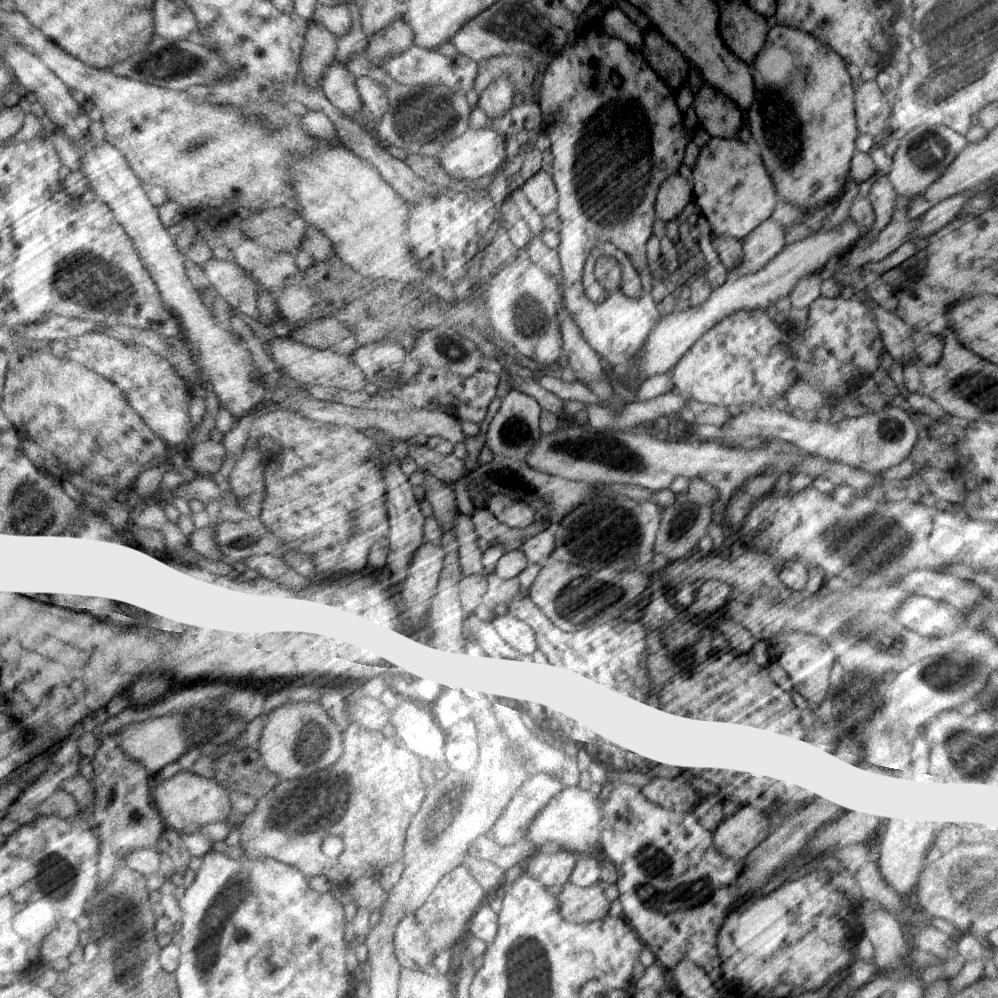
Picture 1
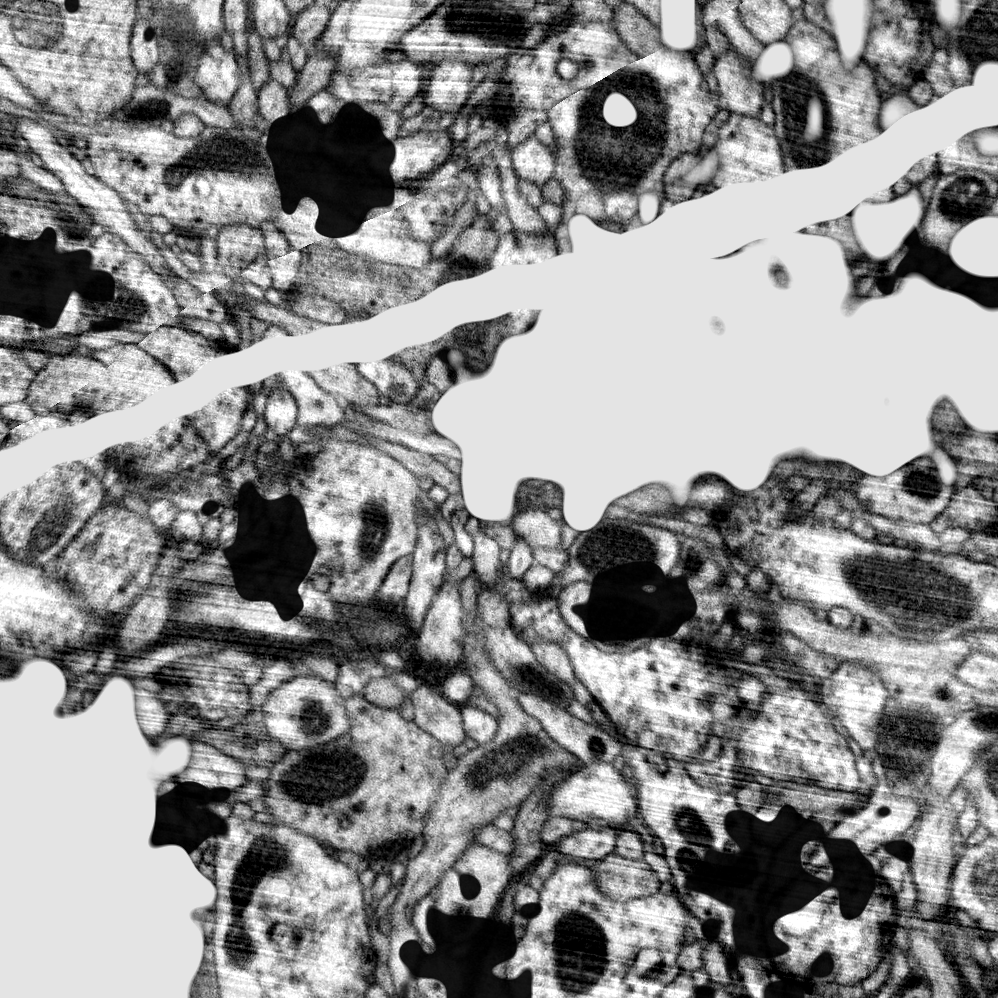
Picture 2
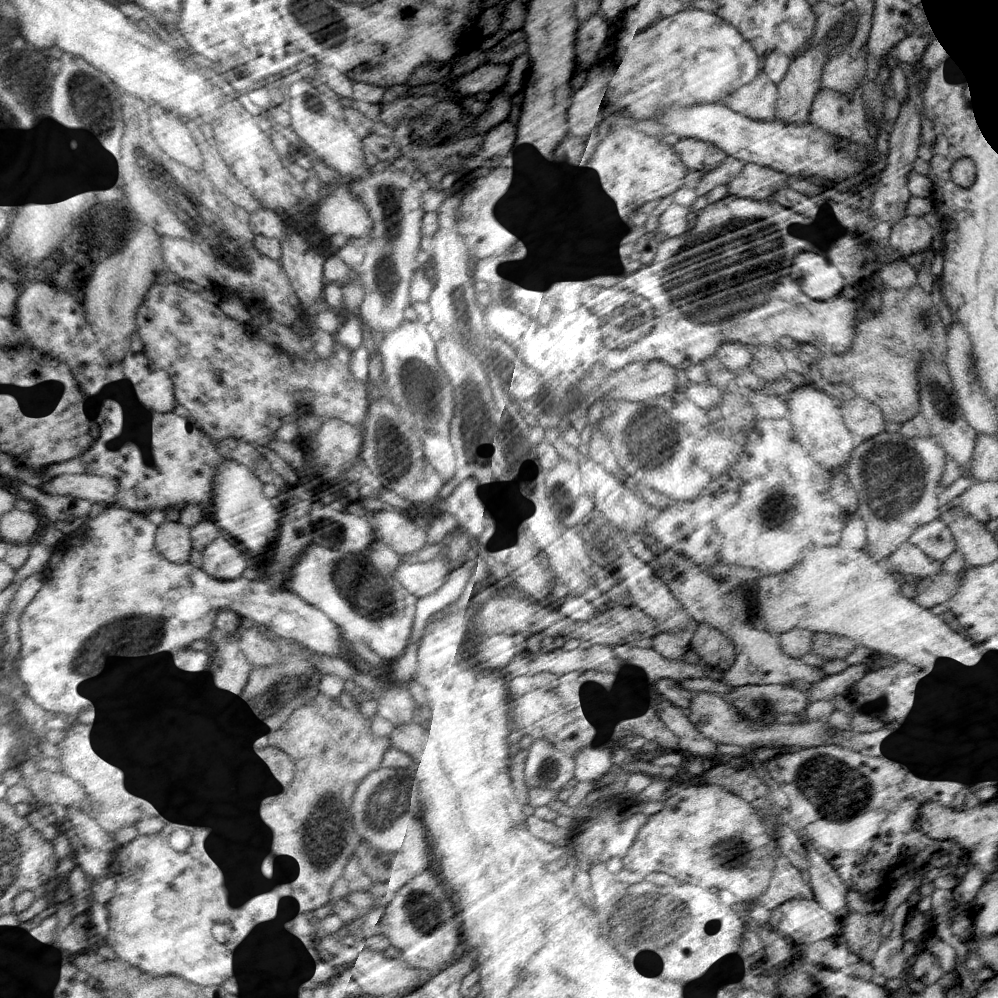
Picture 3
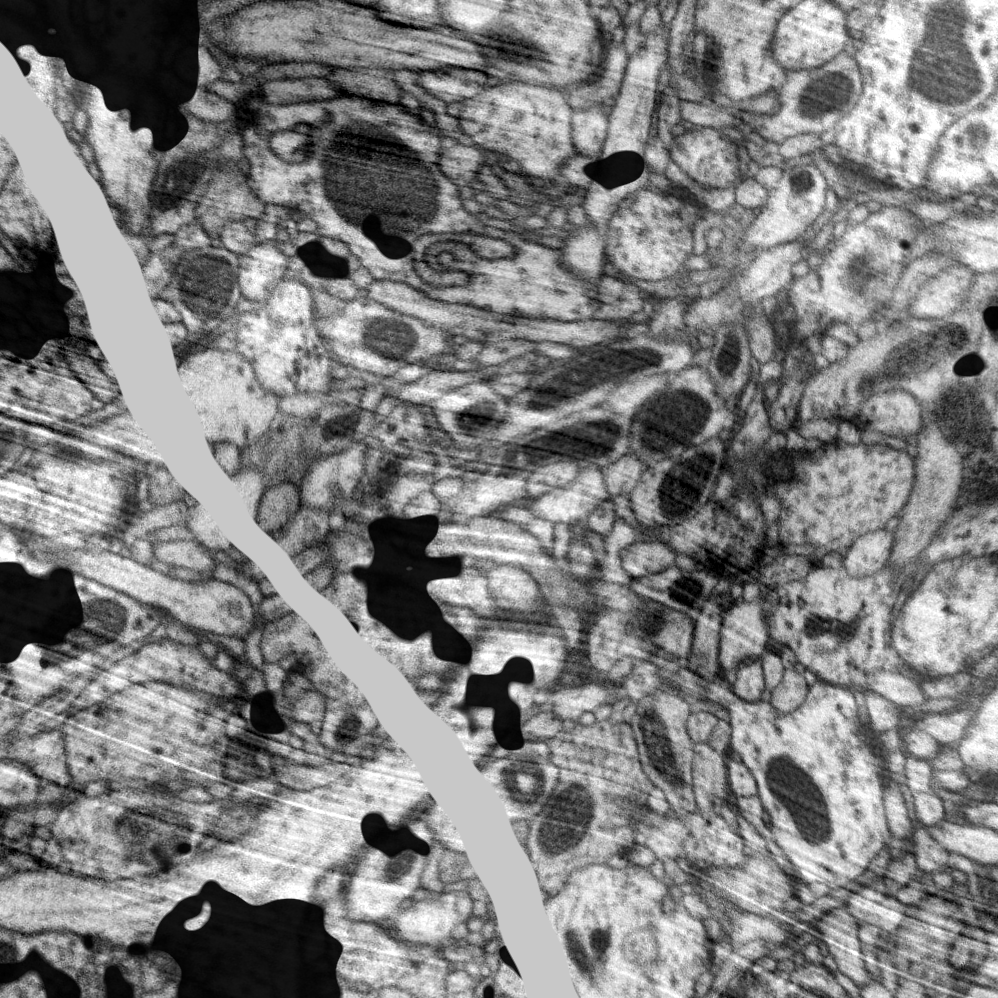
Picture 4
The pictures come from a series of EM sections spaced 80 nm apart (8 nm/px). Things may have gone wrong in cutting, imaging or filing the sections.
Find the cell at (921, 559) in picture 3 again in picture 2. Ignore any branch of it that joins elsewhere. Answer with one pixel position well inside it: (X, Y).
(274, 106)

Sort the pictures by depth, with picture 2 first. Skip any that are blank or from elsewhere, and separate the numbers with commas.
2, 1, 4, 3

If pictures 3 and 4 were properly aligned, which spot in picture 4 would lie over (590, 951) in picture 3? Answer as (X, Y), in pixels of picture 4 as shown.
(199, 875)

